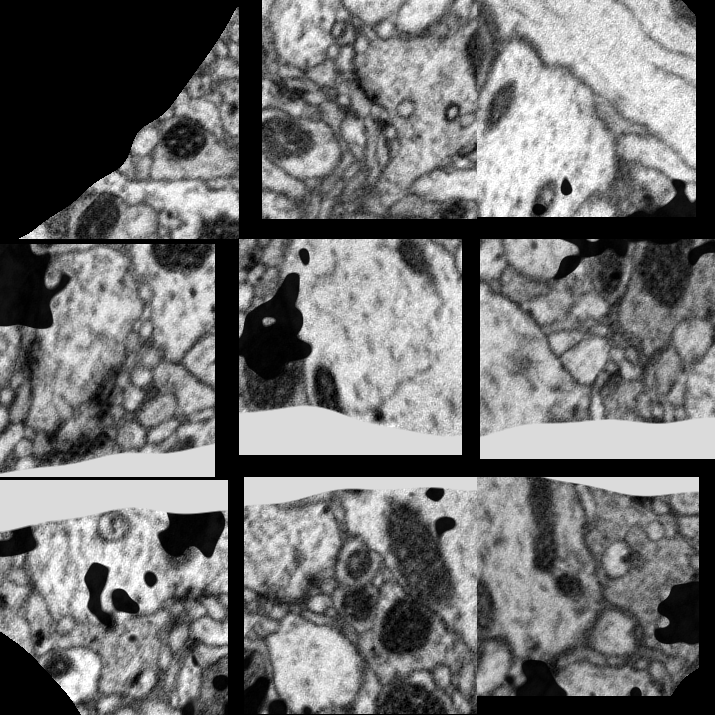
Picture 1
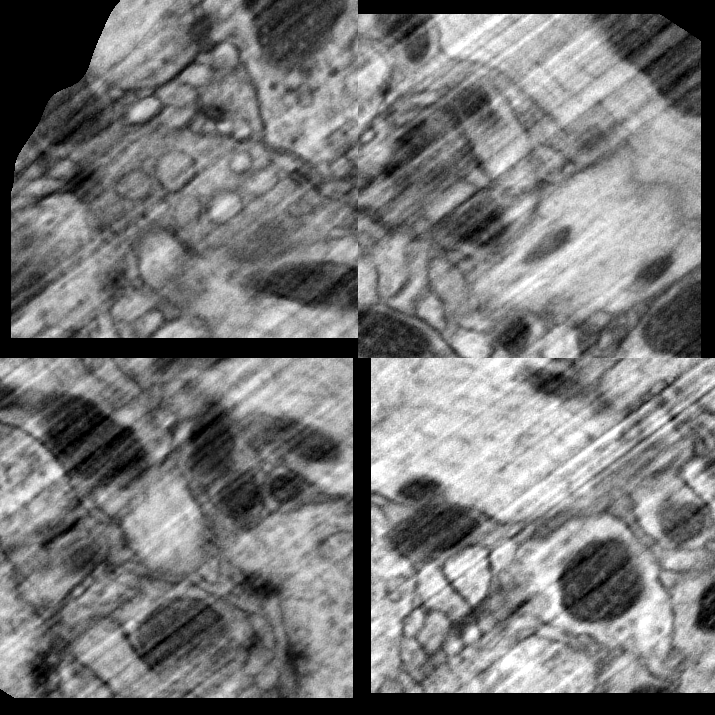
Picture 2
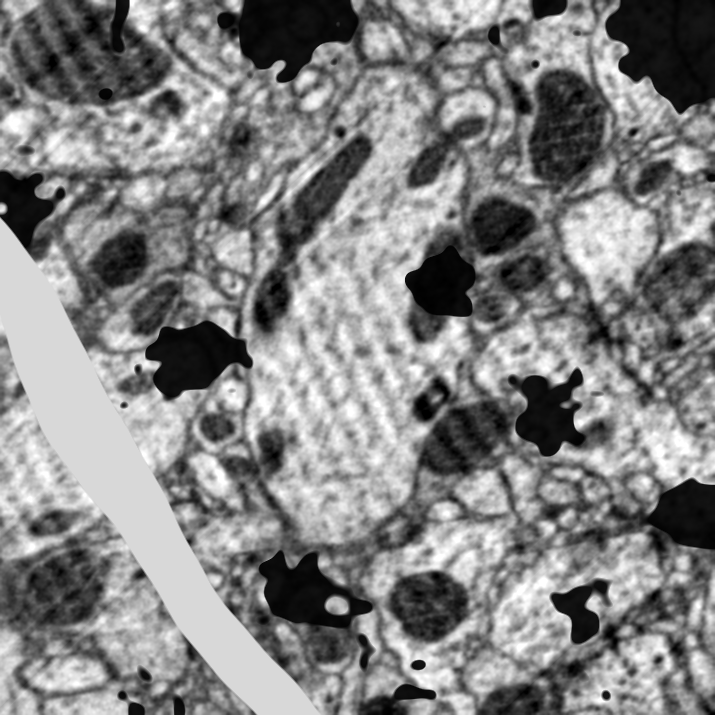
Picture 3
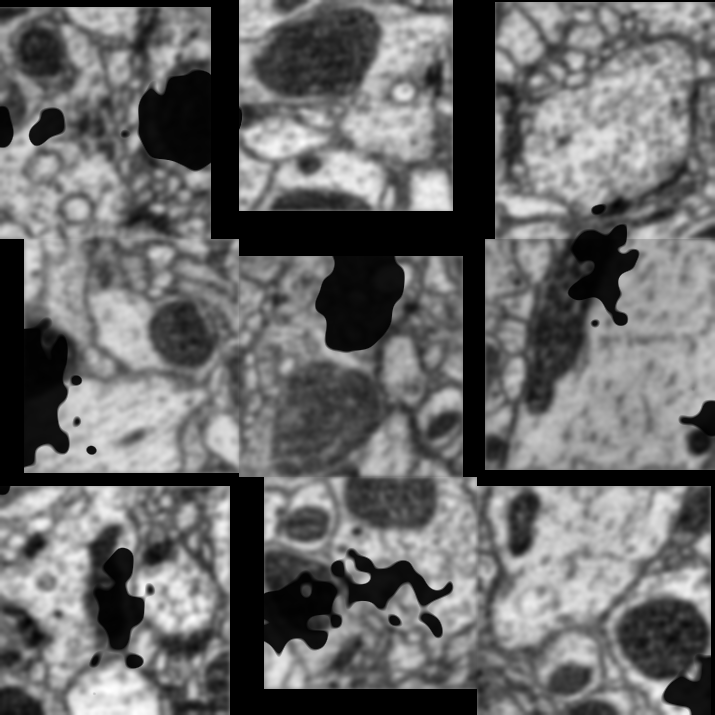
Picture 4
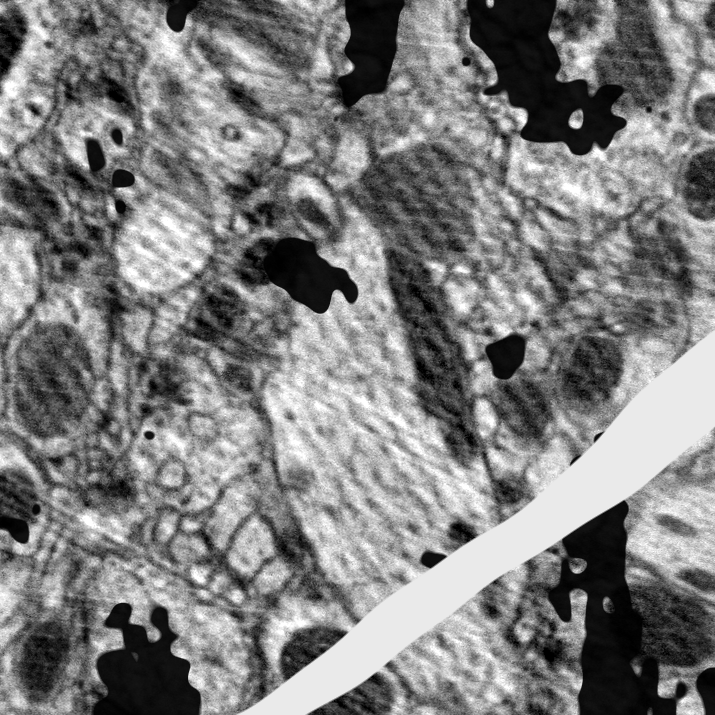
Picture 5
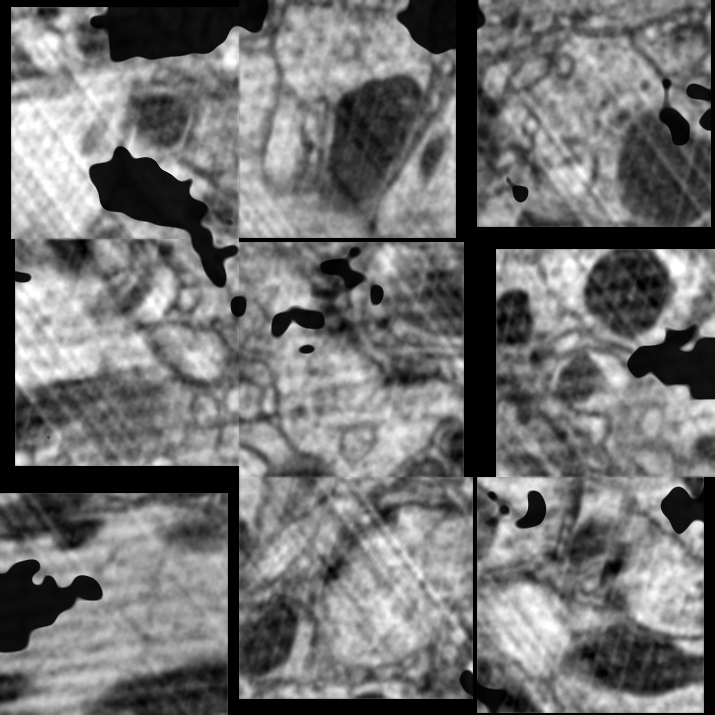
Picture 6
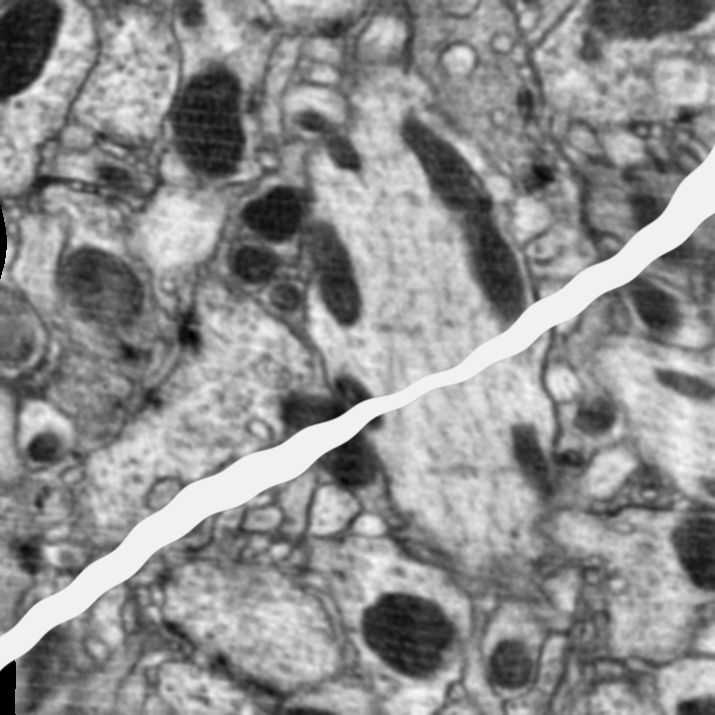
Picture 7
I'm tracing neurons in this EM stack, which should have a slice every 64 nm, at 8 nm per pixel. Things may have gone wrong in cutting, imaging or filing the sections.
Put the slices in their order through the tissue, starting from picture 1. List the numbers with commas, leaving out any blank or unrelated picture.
1, 3, 7, 2, 6, 4, 5

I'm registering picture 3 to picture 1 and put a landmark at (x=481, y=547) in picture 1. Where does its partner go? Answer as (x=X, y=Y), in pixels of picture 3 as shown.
(x=388, y=208)

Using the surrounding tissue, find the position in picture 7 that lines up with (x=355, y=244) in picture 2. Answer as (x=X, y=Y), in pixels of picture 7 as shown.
(x=509, y=191)

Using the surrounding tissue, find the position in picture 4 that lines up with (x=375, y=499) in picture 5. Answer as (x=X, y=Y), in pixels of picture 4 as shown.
(x=624, y=457)

